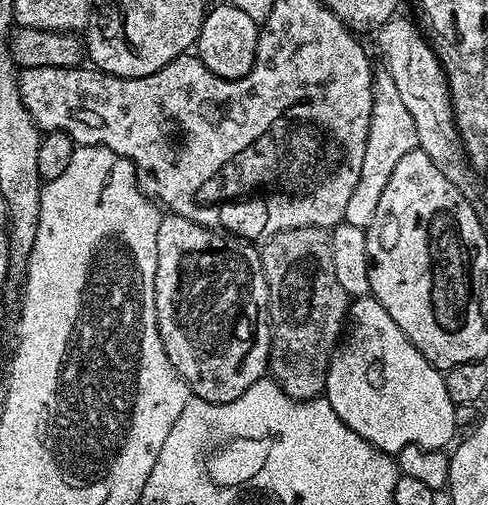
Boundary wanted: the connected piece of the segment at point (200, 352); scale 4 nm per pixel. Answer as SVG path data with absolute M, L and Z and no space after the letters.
M162 215L157 235L155 310L159 338L171 366L187 382L196 399L212 404L235 402L269 372L273 327L269 325L269 291L261 253L250 241L221 230L204 228L182 216Z

